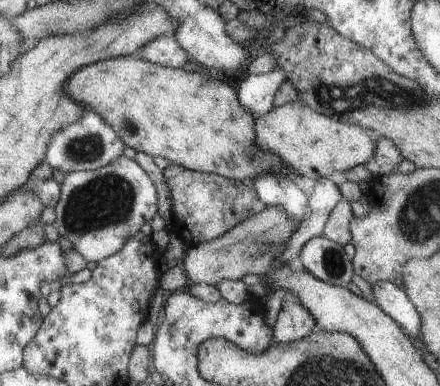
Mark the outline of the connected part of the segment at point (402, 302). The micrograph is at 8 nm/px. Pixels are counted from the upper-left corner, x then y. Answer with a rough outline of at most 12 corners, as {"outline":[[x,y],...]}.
{"outline":[[374,282],[376,303],[409,336],[420,314],[401,286]]}

